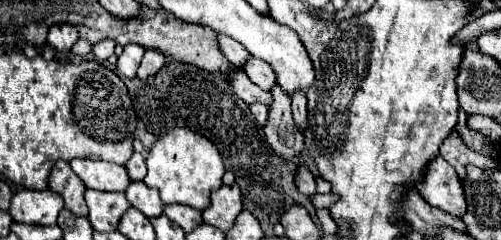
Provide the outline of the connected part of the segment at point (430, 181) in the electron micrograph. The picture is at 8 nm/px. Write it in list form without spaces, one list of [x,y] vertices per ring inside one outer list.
[[[435,158],[429,164],[425,182],[421,182],[417,190],[425,198],[425,202],[447,214],[461,218],[467,210],[461,180],[457,178],[457,174],[453,174],[453,168],[443,158]]]

